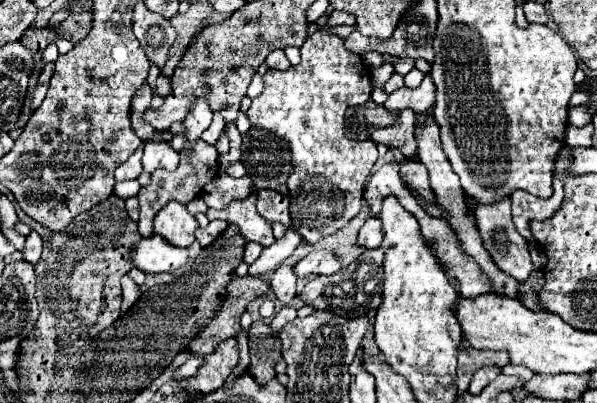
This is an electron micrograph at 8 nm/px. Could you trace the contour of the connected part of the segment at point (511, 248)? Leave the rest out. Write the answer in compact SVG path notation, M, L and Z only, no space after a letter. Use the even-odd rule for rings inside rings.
M501 198L499 202L493 204L481 204L477 206L477 228L483 240L485 250L491 254L491 258L495 260L495 264L511 278L515 278L517 282L523 282L529 278L529 274L535 270L529 250L527 250L527 240L515 230L513 220L511 220L511 200L509 198Z

